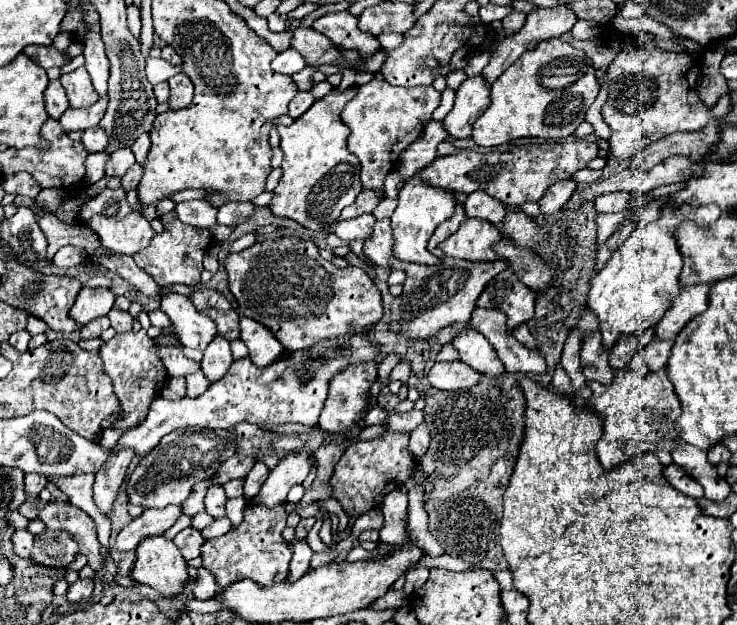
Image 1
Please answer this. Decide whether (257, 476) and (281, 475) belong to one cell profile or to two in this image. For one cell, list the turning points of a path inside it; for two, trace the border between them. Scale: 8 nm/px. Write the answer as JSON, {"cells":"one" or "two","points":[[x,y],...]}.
{"cells":"two","points":[[251,502],[252,498],[255,498],[260,493],[260,490],[262,489],[264,482],[267,482],[268,476],[270,475],[271,471]]}

